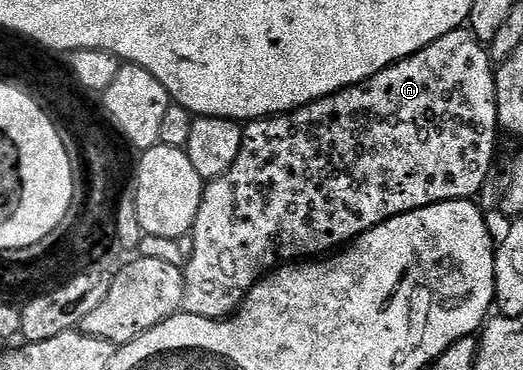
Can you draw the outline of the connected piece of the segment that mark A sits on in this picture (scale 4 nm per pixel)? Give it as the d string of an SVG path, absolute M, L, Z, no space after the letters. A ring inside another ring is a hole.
M464 26L437 38L437 42L425 46L417 54L373 74L373 78L365 82L329 94L292 112L282 112L279 116L266 116L260 120L250 121L243 130L241 154L237 154L237 162L233 162L233 166L229 166L229 170L225 170L221 178L206 181L203 189L201 210L197 210L197 218L189 237L191 257L183 268L185 294L182 311L210 320L230 317L243 303L248 290L284 262L299 262L304 258L319 258L324 254L334 253L350 244L356 236L394 216L430 204L478 197L483 191L483 185L488 183L490 176L487 175L490 174L491 163L495 160L495 135L500 135L501 132L497 114L495 74L496 69L493 67L490 51L485 47L484 41L475 37L470 27Z

